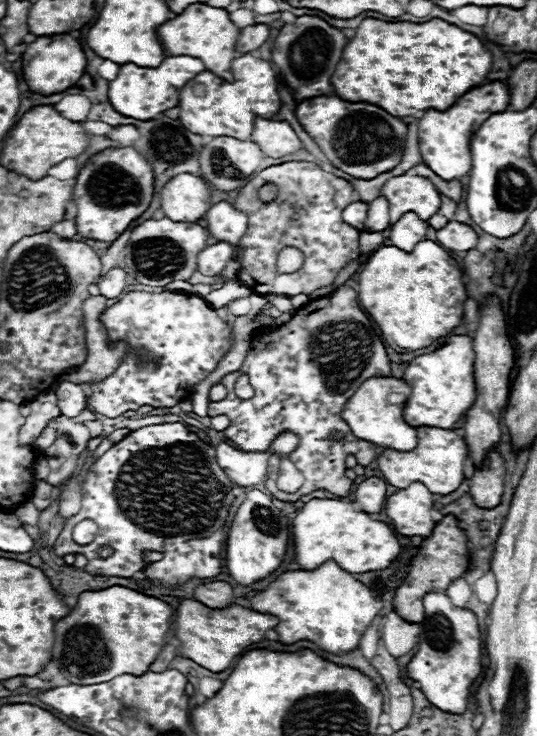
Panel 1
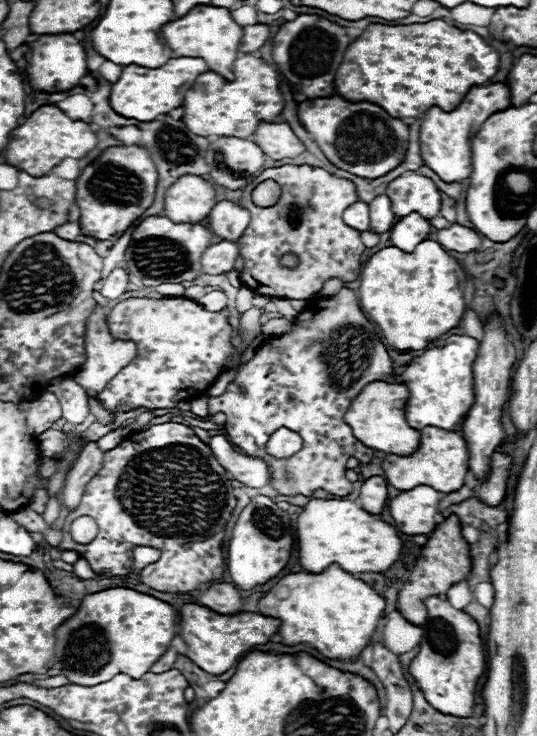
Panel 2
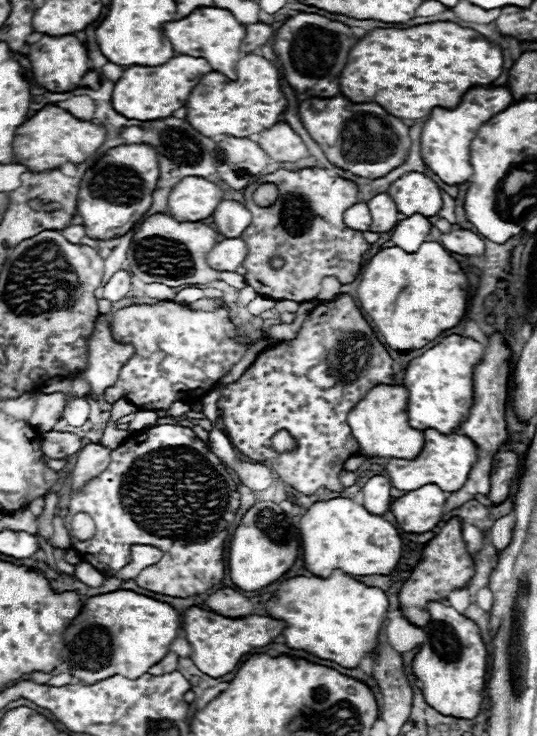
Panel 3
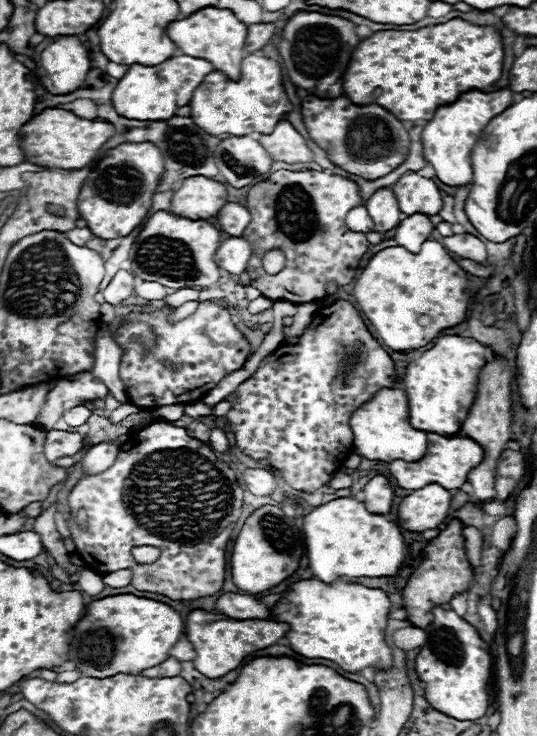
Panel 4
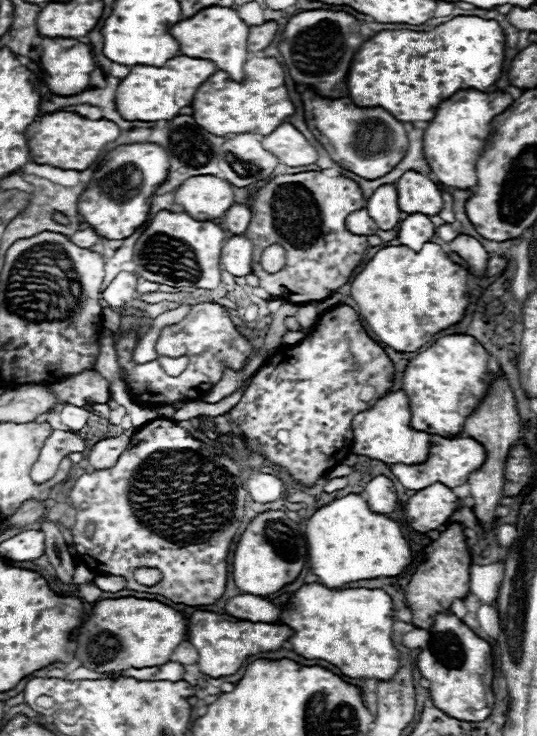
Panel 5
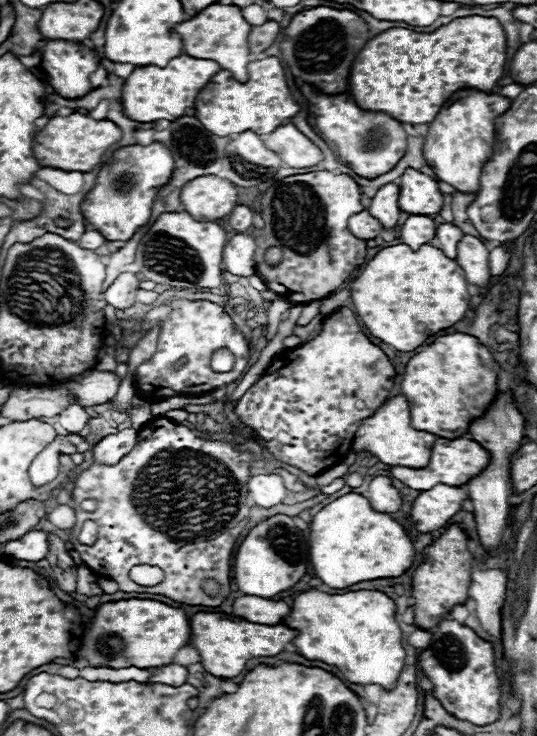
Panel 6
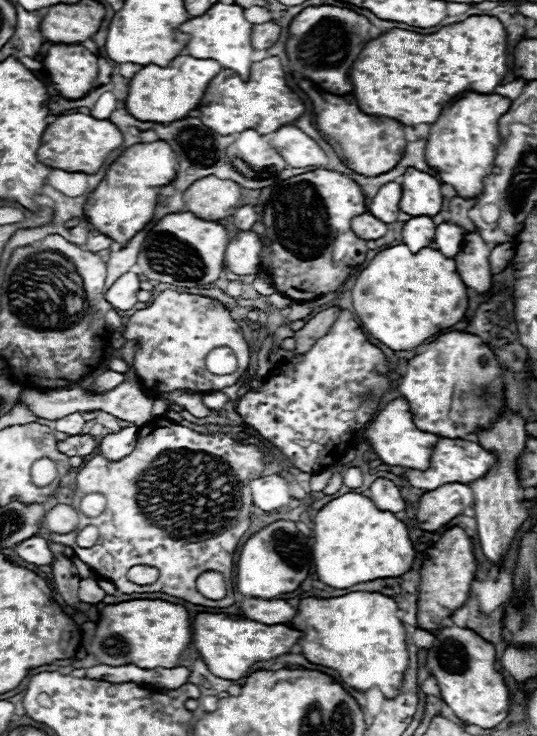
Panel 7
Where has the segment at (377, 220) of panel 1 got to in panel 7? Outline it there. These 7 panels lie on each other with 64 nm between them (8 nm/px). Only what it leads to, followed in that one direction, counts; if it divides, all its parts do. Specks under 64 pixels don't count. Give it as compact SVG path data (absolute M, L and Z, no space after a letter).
M388 182L372 198L368 212L386 224L392 224L392 222L396 222L396 216L400 212L400 208L398 208L400 196L402 196L402 186L396 182Z

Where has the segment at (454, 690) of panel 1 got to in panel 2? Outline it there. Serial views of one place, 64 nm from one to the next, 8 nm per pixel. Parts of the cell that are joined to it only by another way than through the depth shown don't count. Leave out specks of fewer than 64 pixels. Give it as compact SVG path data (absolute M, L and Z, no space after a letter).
M430 596L424 600L428 608L428 624L424 624L424 640L420 642L420 652L410 664L410 674L418 682L424 698L438 712L468 718L472 716L474 690L478 678L486 668L486 652L480 638L480 628L472 616L450 606L446 598Z

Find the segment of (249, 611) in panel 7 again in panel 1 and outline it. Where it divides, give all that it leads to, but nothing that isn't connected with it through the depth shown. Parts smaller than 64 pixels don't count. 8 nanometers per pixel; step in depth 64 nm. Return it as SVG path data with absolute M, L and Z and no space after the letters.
M210 582L194 590L194 598L208 608L226 608L234 602L232 586L228 582Z

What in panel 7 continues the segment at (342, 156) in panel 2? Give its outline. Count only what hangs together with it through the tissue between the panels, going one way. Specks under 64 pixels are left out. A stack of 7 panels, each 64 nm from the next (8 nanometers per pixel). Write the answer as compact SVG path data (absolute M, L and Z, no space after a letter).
M310 86L308 94L316 106L326 106L316 116L316 128L324 134L324 138L330 142L330 146L348 168L364 176L380 176L400 162L406 148L404 126L400 122L382 116L368 116L348 96L334 96L328 92L320 94L314 90L314 86Z

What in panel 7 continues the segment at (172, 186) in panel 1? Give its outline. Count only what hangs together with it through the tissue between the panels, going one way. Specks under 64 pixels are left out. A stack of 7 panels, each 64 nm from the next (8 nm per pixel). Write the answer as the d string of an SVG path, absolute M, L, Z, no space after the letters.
M206 176L204 180L196 180L196 184L184 192L184 202L190 212L204 216L204 220L222 220L240 208L240 196L242 186L234 180Z

